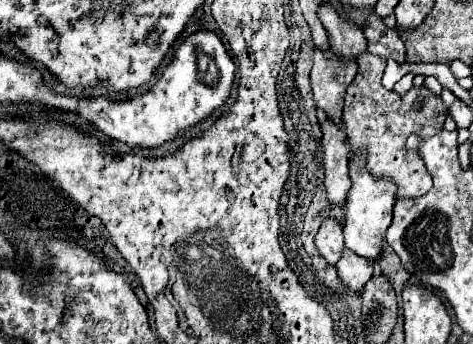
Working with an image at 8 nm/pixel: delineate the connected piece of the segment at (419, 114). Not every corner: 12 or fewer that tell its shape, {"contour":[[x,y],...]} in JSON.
{"contour":[[366,53],[346,89],[342,125],[366,169],[416,199],[432,177],[404,143],[442,131],[446,105],[426,87],[382,85]]}

